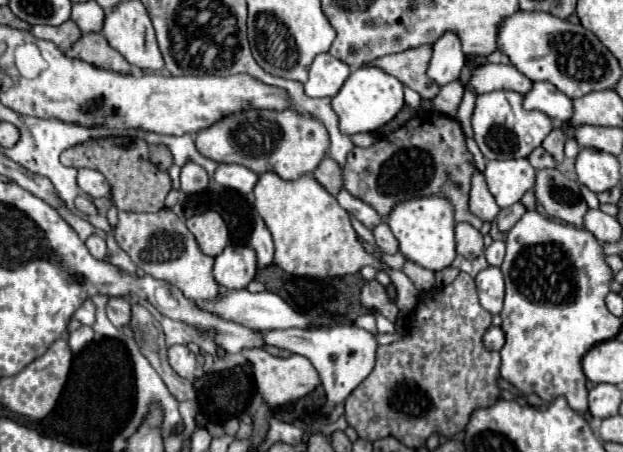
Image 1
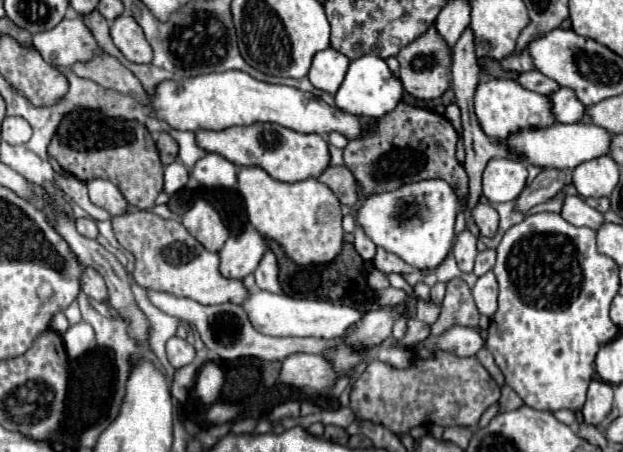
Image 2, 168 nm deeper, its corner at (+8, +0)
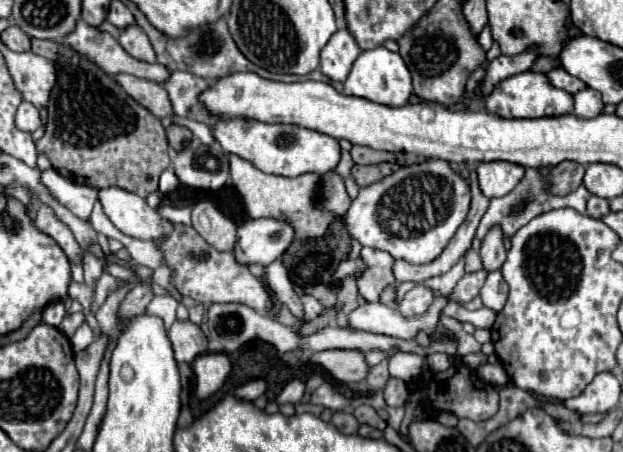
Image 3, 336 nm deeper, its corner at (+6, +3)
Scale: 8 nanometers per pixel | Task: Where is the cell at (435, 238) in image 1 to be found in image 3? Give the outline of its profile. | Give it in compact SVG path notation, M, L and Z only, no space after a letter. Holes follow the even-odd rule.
M425 160L395 170L385 180L365 186L343 216L353 238L363 246L389 252L411 264L433 262L455 236L469 212L469 184L445 160Z

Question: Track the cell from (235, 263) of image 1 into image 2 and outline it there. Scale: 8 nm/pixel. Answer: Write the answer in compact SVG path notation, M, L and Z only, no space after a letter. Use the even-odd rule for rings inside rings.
M255 229L241 233L241 237L231 235L223 249L221 257L221 275L229 279L243 279L255 271L263 255L267 253L267 239Z

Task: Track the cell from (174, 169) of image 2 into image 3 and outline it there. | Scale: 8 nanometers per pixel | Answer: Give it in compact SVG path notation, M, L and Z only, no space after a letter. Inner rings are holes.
M167 168L167 170L161 174L159 192L161 192L161 194L169 194L169 192L173 192L173 190L175 190L179 184L181 184L181 182L179 182L177 174L175 174L171 168Z

